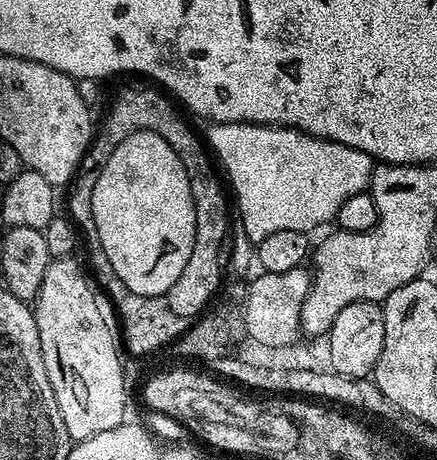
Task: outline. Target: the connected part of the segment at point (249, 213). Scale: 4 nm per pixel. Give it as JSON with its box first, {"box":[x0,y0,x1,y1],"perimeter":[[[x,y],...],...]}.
{"box":[207,123,372,243],"perimeter":[[[212,123],[207,128],[207,144],[222,169],[224,164],[235,208],[240,208],[238,221],[254,243],[274,231],[313,231],[331,222],[350,195],[363,193],[372,184],[372,157],[337,141],[311,137],[283,125]]]}

